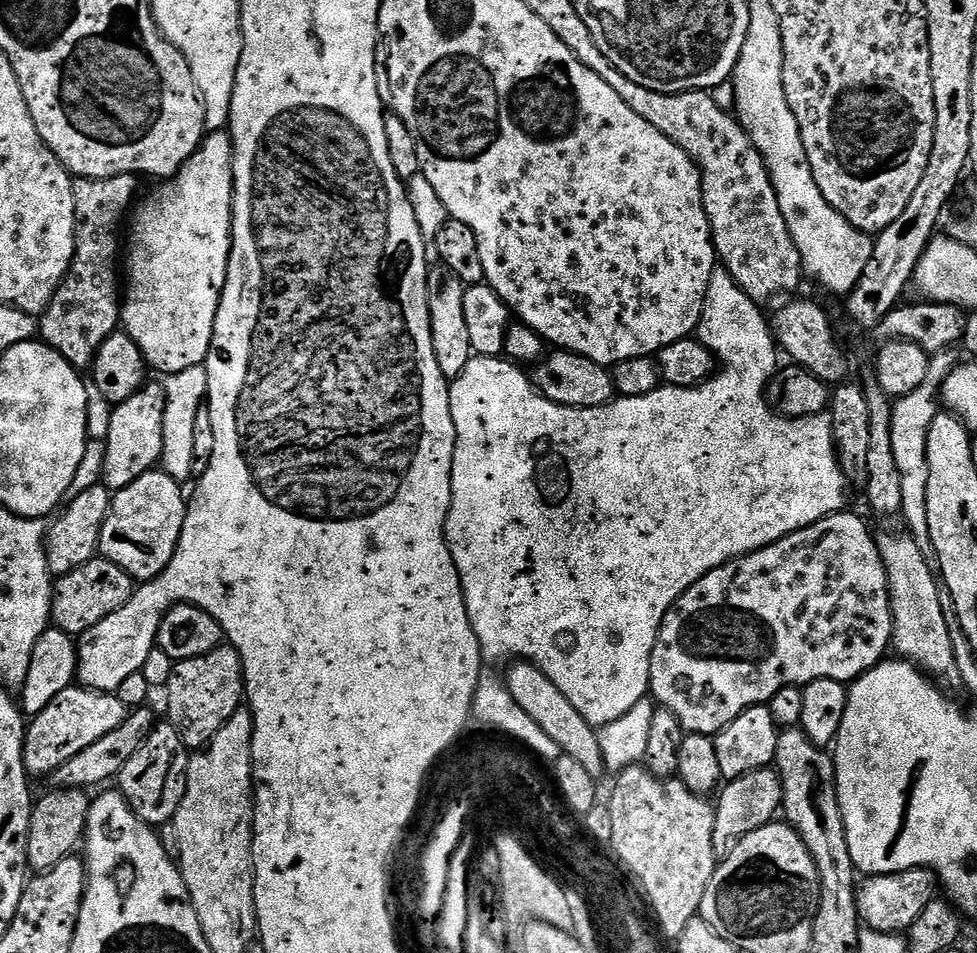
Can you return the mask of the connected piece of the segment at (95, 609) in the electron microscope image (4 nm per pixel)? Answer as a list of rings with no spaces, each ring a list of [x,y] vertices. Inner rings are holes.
[[[103,558],[86,562],[78,566],[78,570],[55,581],[52,589],[51,623],[63,632],[69,632],[73,638],[78,638],[86,630],[98,626],[102,618],[114,614],[114,610],[122,610],[136,593],[137,587],[137,581],[126,574],[122,566],[114,566],[114,562]]]

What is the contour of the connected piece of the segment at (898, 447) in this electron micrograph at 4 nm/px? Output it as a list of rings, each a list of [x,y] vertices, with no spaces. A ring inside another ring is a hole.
[[[924,382],[922,386],[911,392],[910,396],[899,397],[892,405],[891,436],[894,459],[902,478],[902,518],[908,525],[909,535],[915,538],[918,548],[926,558],[926,564],[937,576],[941,572],[941,563],[934,550],[933,540],[930,538],[929,518],[926,513],[926,488],[929,486],[929,460],[926,456],[926,444],[929,438],[929,428],[940,411],[938,395],[941,388]],[[914,402],[914,410],[910,406]]]

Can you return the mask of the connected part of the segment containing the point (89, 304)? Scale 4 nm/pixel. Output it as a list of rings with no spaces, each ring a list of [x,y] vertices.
[[[135,175],[105,180],[80,178],[72,186],[78,221],[76,253],[71,272],[61,282],[48,309],[39,317],[38,332],[43,343],[60,352],[77,370],[91,369],[102,342],[122,324],[122,280],[116,277],[116,255],[119,252],[121,255],[122,244],[116,241],[116,231],[137,199],[136,180]]]

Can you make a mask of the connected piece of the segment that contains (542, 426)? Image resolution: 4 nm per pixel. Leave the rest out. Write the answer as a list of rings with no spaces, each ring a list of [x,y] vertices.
[[[718,266],[713,270],[712,277],[710,278],[710,286],[706,290],[704,309],[700,315],[698,339],[700,343],[706,345],[708,349],[714,353],[719,368],[712,379],[707,380],[704,384],[700,385],[699,388],[661,386],[655,388],[650,394],[646,394],[645,396],[620,396],[619,398],[613,399],[611,404],[603,404],[597,408],[571,408],[570,406],[555,404],[547,400],[545,396],[541,396],[540,393],[536,391],[529,373],[527,376],[527,374],[524,373],[527,371],[525,371],[519,363],[498,356],[478,355],[473,355],[472,361],[466,366],[466,370],[462,370],[462,374],[457,380],[451,381],[448,393],[450,394],[450,410],[454,418],[456,445],[454,446],[454,462],[452,463],[452,508],[448,511],[448,521],[444,527],[444,541],[448,543],[448,549],[454,558],[454,566],[460,575],[460,585],[464,591],[466,610],[468,611],[468,617],[472,623],[474,634],[480,643],[481,653],[513,652],[516,658],[519,658],[521,661],[537,664],[538,667],[548,675],[550,682],[554,682],[554,686],[558,686],[558,690],[562,690],[562,694],[566,694],[570,706],[574,706],[574,710],[578,710],[578,714],[582,714],[582,718],[586,718],[586,722],[590,722],[593,726],[603,726],[614,722],[614,718],[622,718],[622,714],[626,714],[626,710],[630,710],[630,706],[634,706],[634,702],[643,700],[649,695],[650,658],[652,657],[652,651],[654,650],[656,639],[660,633],[660,627],[668,611],[676,605],[678,598],[682,598],[682,594],[686,594],[686,590],[690,590],[690,586],[694,586],[694,582],[698,582],[706,574],[710,574],[723,564],[729,564],[731,560],[738,560],[741,556],[748,556],[751,552],[758,551],[759,548],[770,546],[774,542],[781,540],[784,536],[789,536],[790,533],[797,532],[799,528],[805,528],[814,522],[824,520],[828,516],[833,516],[836,512],[841,511],[841,509],[845,507],[844,487],[846,487],[846,481],[844,479],[844,472],[840,469],[840,463],[836,461],[836,446],[832,442],[831,419],[829,419],[827,415],[823,415],[803,416],[802,418],[793,420],[791,416],[779,415],[768,407],[766,393],[768,385],[772,383],[778,371],[778,363],[776,364],[778,345],[772,335],[769,321],[766,319],[766,316],[760,313],[760,308],[761,305],[757,303],[757,301],[751,300],[750,297],[738,287],[732,275],[730,275],[725,268]]]

